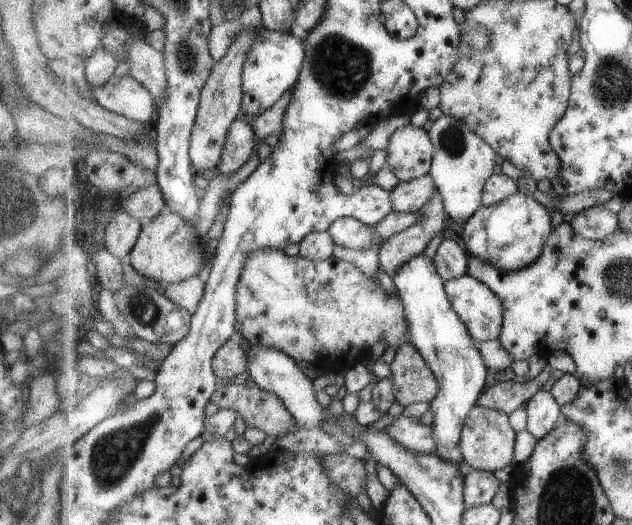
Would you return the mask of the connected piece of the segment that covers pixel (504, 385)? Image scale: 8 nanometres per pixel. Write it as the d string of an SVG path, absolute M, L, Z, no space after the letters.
M547 363L537 376L525 383L514 380L500 381L485 389L477 405L512 414L538 392L542 384L552 376L552 370L552 366Z

